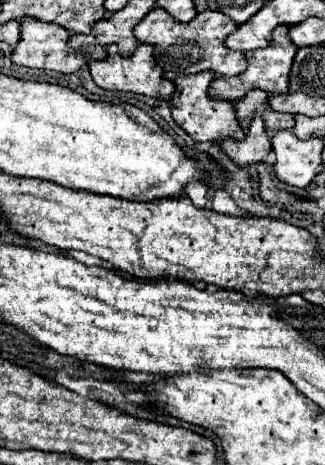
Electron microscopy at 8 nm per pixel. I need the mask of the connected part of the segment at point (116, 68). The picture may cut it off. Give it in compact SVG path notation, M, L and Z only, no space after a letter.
M140 44L130 58L122 58L120 54L112 52L112 54L108 54L106 60L92 60L92 62L88 62L90 76L92 76L94 84L104 90L134 92L134 94L158 98L164 94L164 76L162 76L162 68L156 64L156 60L152 56L152 50L154 48L148 44Z

